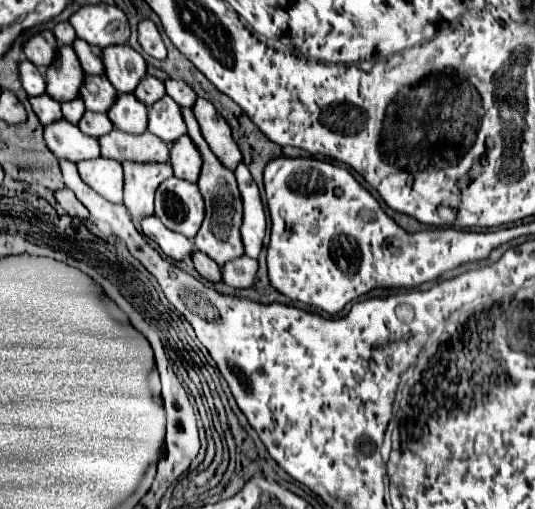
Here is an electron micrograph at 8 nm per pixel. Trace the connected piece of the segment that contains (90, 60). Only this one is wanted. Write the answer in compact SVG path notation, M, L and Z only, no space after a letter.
M76 39L72 43L72 47L86 73L104 73L104 69L100 67L100 49L98 47L92 47L92 45L84 43L82 39Z

